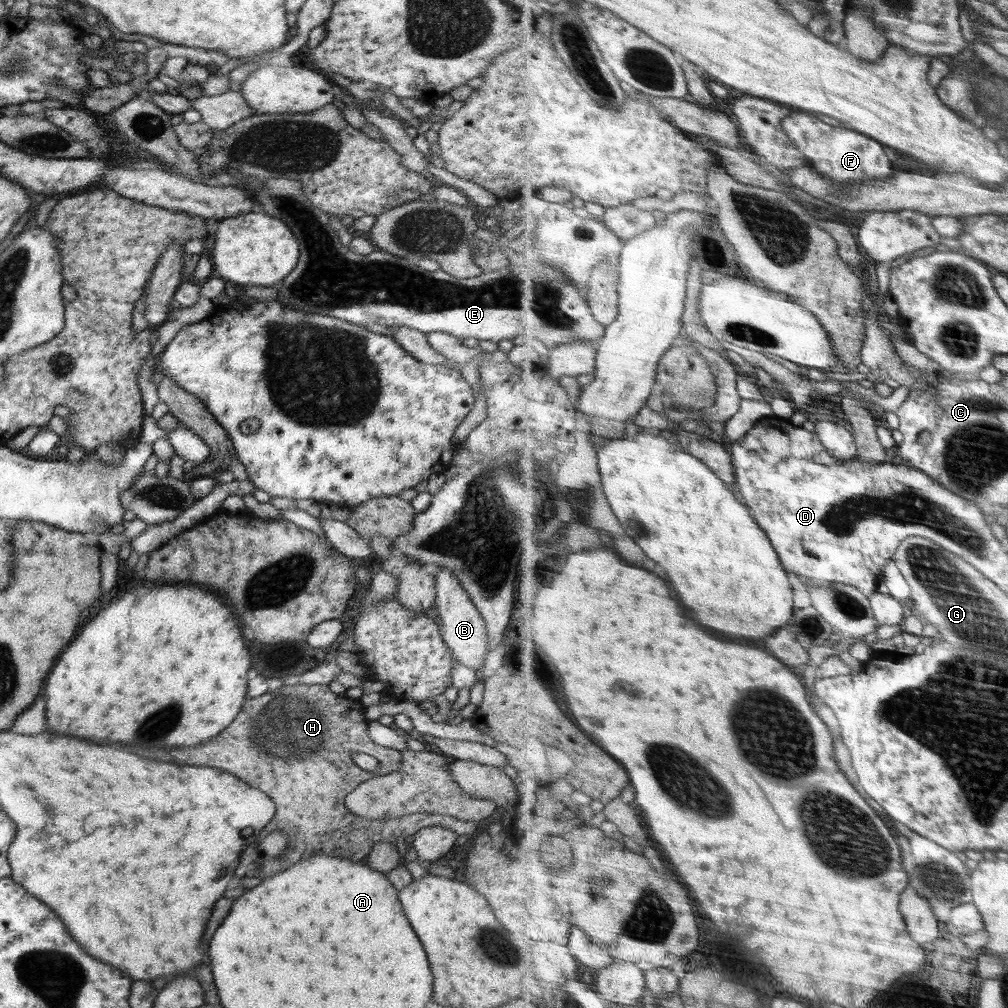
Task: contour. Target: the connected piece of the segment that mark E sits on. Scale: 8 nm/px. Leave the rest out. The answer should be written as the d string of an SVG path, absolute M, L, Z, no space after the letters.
M246 175L245 180L247 183L243 184L243 187L249 196L252 197L253 202L255 202L254 211L267 214L272 218L278 218L290 230L292 234L296 237L296 240L299 244L299 258L298 266L292 270L282 282L284 286L278 286L278 300L294 310L302 310L302 312L310 312L310 314L328 314L328 316L334 316L334 318L342 318L342 320L348 320L352 324L358 324L358 326L386 326L386 328L412 328L412 330L418 330L427 336L431 333L445 333L451 336L454 336L460 340L465 338L476 338L478 341L490 340L492 342L500 342L500 340L510 340L513 342L536 342L544 350L551 350L553 348L558 348L558 346L564 346L564 344L576 344L576 342L586 342L586 344L597 345L600 341L604 341L607 334L607 327L598 322L598 320L593 315L593 310L591 309L588 296L584 296L583 292L580 292L580 289L577 286L574 286L570 282L570 278L556 270L553 266L546 264L545 262L540 262L539 260L517 260L507 258L505 264L500 269L493 269L492 271L482 272L480 275L475 276L474 278L454 278L451 274L444 272L441 268L429 272L418 266L411 257L409 258L400 258L399 256L394 256L393 254L380 251L374 251L366 256L360 256L359 254L354 254L348 247L342 246L341 241L339 240L339 234L336 232L332 225L330 224L329 214L318 210L311 202L308 200L308 197L304 194L303 184L296 179L289 178L269 178L268 180L261 181L259 178L253 177L252 175Z

